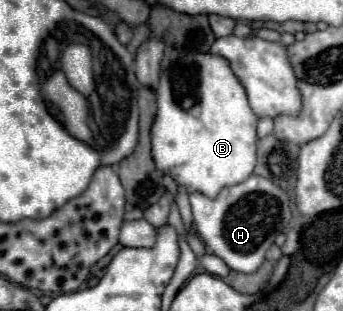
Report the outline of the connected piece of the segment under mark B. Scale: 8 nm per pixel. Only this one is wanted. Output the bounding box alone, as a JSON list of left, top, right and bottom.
[151,48,257,198]

